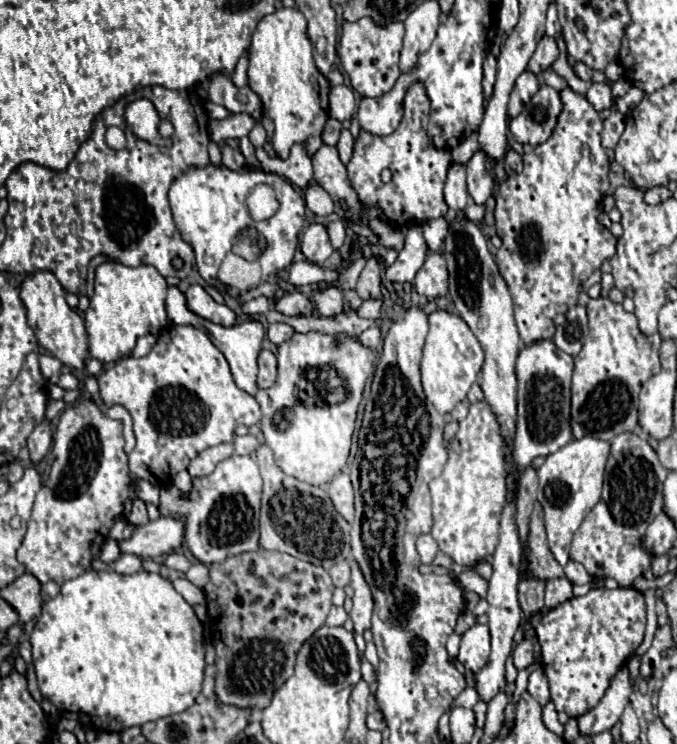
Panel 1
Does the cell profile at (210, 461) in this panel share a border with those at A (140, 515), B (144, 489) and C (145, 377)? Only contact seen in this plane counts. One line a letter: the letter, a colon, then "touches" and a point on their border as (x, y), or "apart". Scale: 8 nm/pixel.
A: apart
B: apart
C: touches (204, 449)

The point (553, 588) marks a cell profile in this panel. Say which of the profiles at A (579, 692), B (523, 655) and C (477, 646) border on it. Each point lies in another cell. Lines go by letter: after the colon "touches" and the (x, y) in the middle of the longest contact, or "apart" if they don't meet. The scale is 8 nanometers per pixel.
A: touches (560, 603)
B: apart
C: apart

